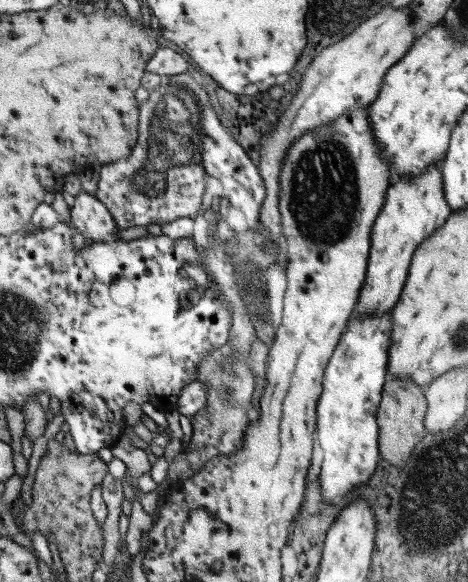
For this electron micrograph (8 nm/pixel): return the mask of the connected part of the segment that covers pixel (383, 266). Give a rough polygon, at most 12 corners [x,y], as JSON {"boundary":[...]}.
{"boundary":[[440,163],[398,178],[370,230],[350,318],[390,310],[449,216]]}

